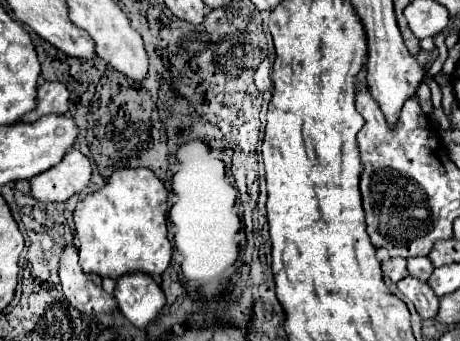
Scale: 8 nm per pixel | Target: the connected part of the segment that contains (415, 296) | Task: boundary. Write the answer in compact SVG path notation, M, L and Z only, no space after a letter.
M405 277L397 283L397 289L415 305L421 319L433 319L439 309L439 297L433 293L427 281Z

